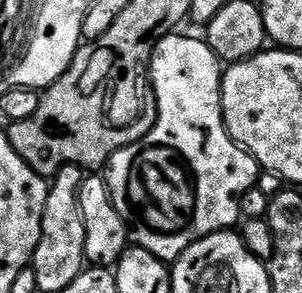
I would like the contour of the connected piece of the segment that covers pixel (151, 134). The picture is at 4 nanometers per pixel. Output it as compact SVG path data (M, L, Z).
M182 34L165 35L150 58L148 78L158 102L158 120L138 143L117 151L104 171L116 213L126 222L129 242L143 247L167 265L173 264L196 241L233 228L243 218L242 195L255 187L260 174L257 161L238 146L226 128L222 116L224 67L218 54L207 45L205 38L193 39Z

